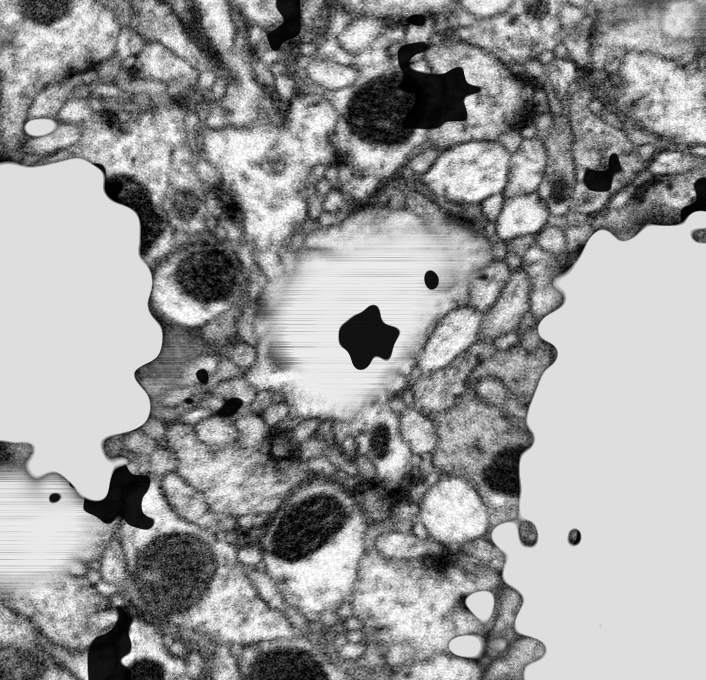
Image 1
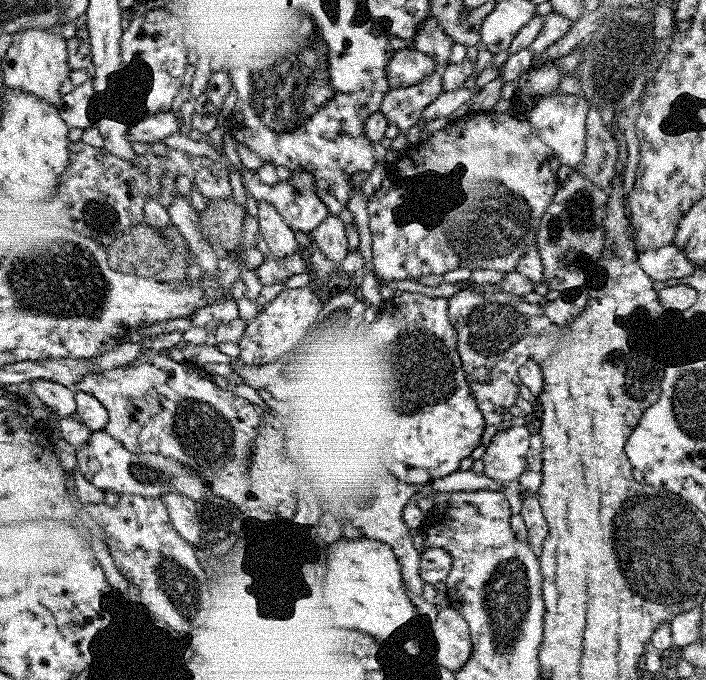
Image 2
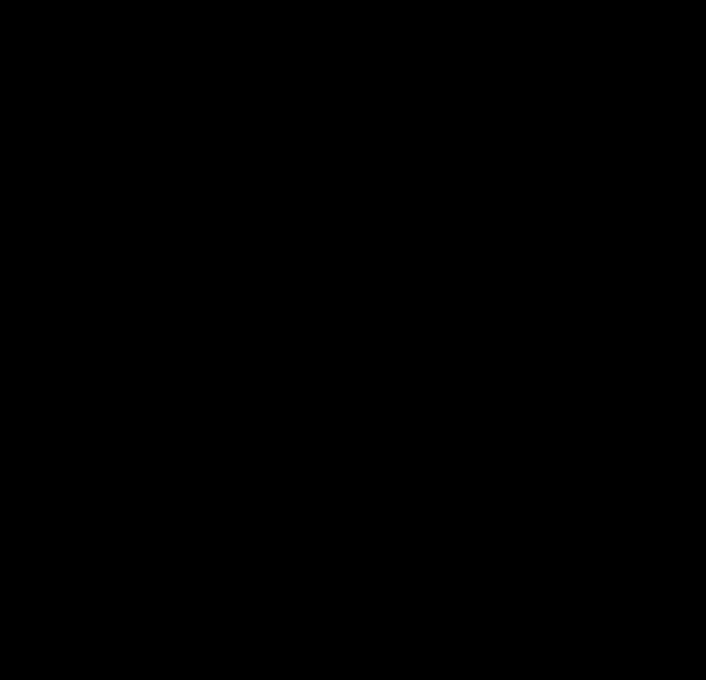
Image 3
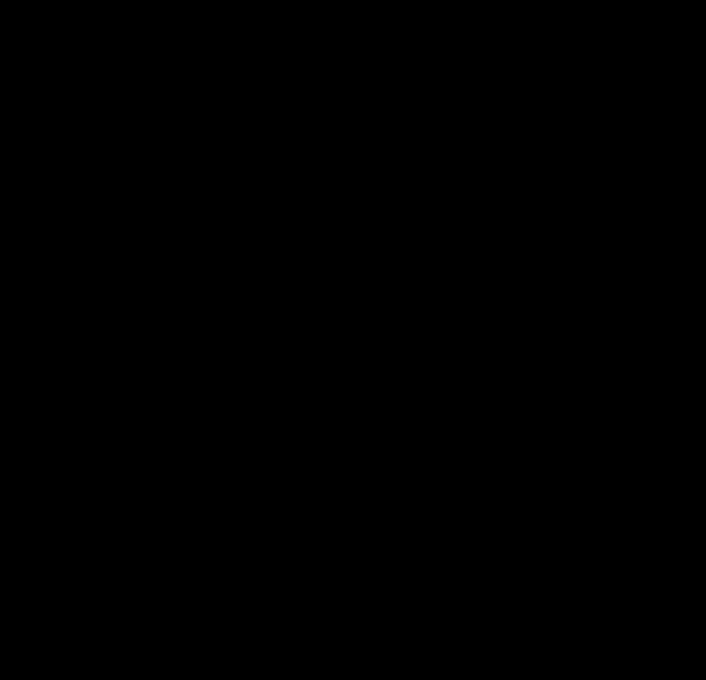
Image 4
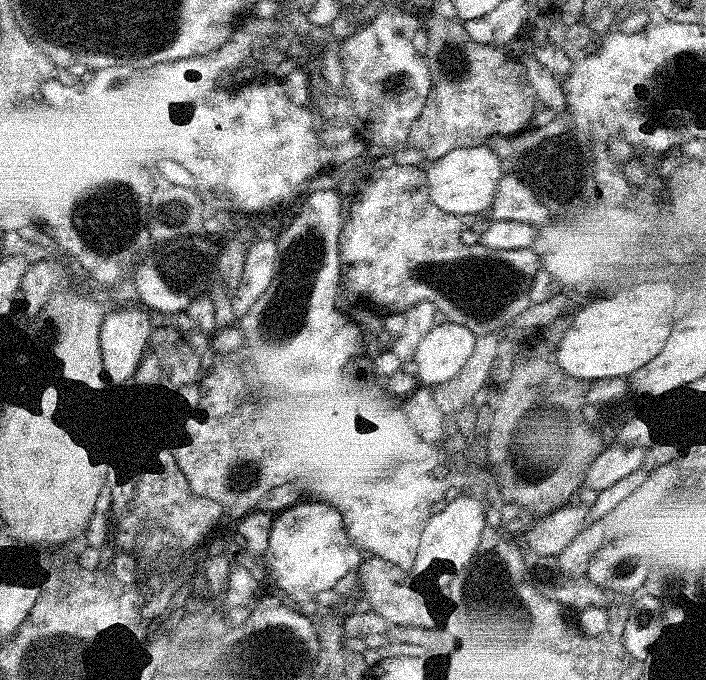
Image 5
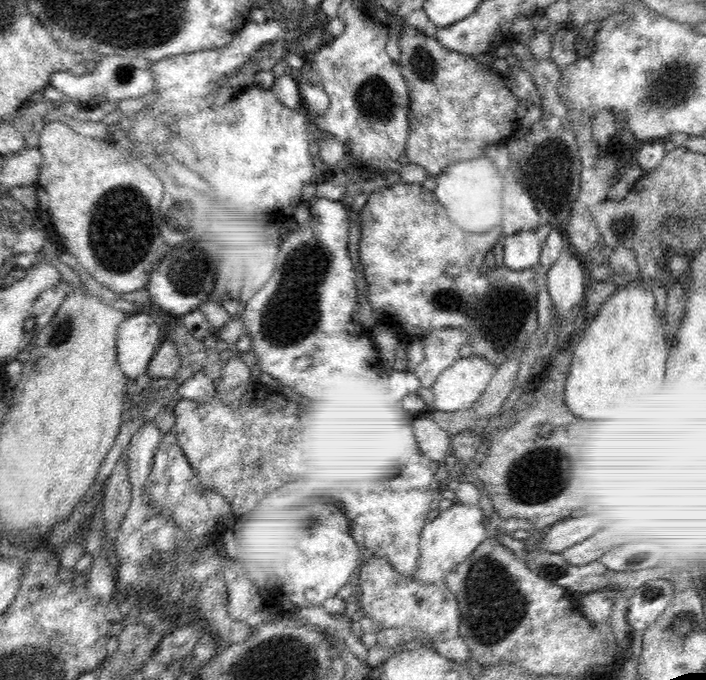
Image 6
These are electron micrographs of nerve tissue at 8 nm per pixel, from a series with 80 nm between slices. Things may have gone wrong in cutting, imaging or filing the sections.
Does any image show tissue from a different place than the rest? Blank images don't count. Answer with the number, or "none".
2

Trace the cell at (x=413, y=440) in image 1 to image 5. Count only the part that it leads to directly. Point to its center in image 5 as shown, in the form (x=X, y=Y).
(x=425, y=416)

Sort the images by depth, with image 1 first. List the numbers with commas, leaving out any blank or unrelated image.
1, 6, 5

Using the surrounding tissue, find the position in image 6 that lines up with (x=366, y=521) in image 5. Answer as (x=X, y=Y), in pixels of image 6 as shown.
(x=369, y=525)

